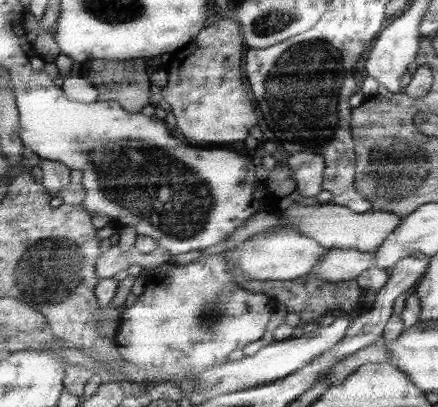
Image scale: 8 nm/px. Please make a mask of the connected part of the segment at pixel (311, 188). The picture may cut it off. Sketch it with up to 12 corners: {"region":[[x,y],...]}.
{"region":[[296,153],[288,165],[302,201],[324,191],[326,159]]}

